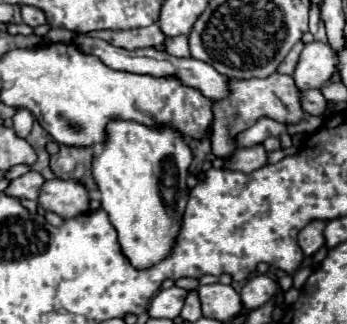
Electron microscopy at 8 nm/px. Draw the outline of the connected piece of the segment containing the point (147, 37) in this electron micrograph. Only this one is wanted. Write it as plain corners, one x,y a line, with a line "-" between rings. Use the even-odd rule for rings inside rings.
152,24
148,28
134,28
134,30
94,30
88,32
88,36
102,38
112,46
122,46
126,50
148,48
148,46
156,46
164,50
164,40
166,40
158,24

